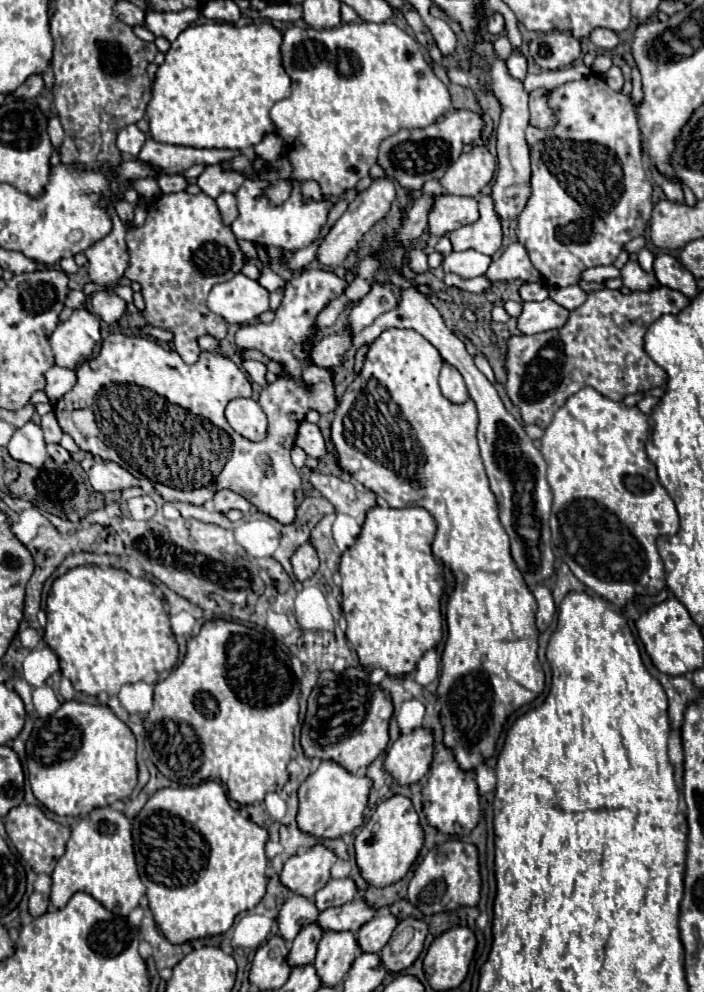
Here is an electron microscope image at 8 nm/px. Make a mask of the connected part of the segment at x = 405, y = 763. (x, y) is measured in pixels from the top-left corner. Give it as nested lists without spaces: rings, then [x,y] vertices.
[[[418,728],[410,734],[402,734],[386,752],[384,770],[400,786],[420,782],[432,764],[434,738],[426,728]]]

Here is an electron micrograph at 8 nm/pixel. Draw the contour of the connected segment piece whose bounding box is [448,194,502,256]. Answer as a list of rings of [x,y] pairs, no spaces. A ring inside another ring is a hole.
[[[482,194],[478,198],[478,212],[480,218],[476,222],[452,230],[448,238],[454,250],[476,250],[492,256],[502,246],[502,230],[500,230],[500,218],[494,212],[490,196]]]

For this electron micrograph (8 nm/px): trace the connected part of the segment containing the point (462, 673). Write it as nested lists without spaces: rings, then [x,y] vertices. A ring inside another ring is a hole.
[[[406,328],[384,330],[372,344],[368,344],[360,374],[348,386],[334,410],[332,442],[338,450],[340,466],[360,484],[386,498],[392,508],[422,506],[436,522],[432,552],[440,562],[450,566],[456,576],[456,588],[446,608],[448,640],[442,654],[438,684],[438,700],[442,704],[442,740],[444,746],[452,750],[454,760],[462,770],[476,770],[478,764],[492,758],[510,714],[542,694],[544,672],[536,656],[536,600],[510,556],[508,534],[498,520],[498,504],[488,486],[476,442],[476,406],[472,400],[452,404],[442,396],[438,386],[440,368],[442,356],[424,336]]]

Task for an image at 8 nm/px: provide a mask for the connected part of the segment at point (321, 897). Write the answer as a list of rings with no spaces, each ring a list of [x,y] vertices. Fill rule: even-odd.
[[[350,878],[330,880],[320,892],[316,892],[314,904],[318,910],[324,910],[330,906],[342,906],[346,902],[352,902],[354,896],[356,896],[356,884]]]

